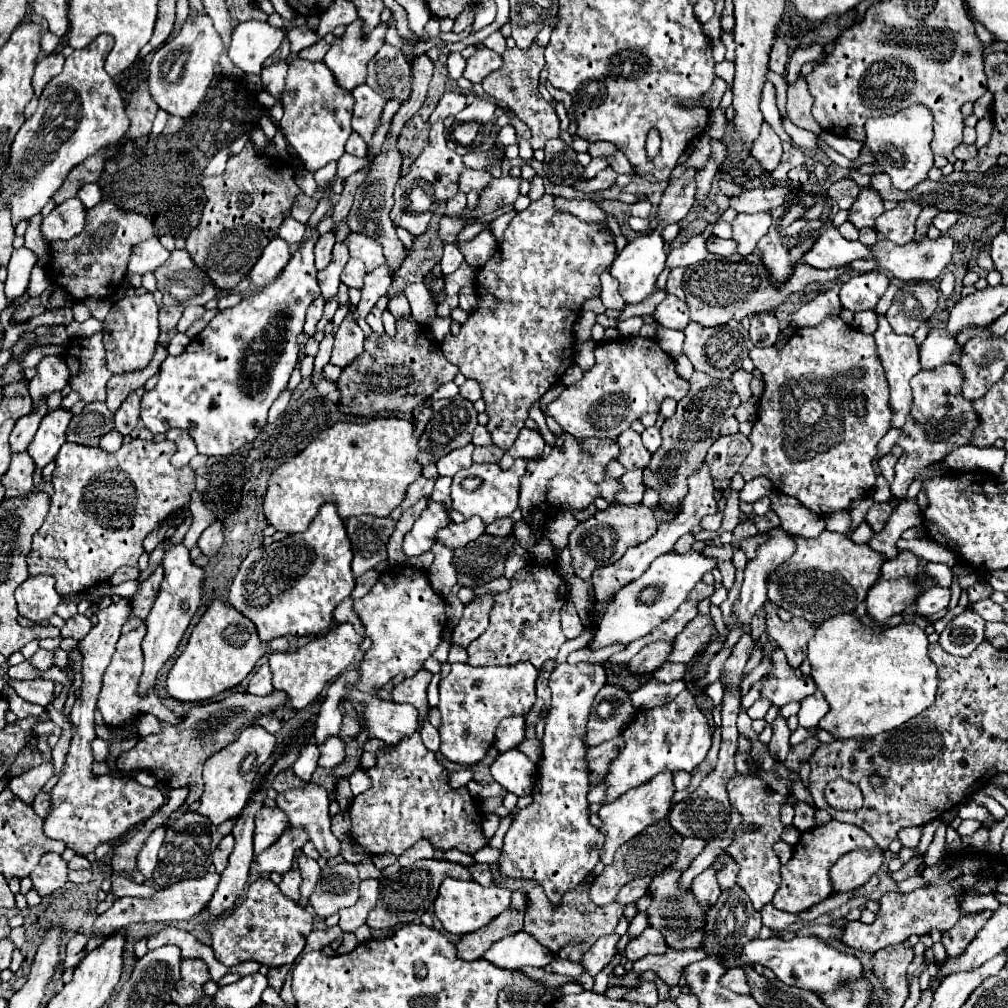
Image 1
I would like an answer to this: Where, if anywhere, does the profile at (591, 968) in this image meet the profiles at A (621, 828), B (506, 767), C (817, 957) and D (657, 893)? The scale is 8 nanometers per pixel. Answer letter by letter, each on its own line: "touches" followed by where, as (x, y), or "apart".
A: apart
B: apart
C: apart
D: apart

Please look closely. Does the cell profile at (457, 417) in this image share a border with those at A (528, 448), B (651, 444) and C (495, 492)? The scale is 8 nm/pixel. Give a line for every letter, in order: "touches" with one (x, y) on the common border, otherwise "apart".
A: apart
B: apart
C: apart

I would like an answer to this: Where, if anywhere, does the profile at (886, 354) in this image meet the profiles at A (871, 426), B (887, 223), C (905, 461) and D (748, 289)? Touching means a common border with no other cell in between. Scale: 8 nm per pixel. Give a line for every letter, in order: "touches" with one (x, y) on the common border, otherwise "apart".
A: touches (885, 378)
B: apart
C: touches (910, 398)
D: apart

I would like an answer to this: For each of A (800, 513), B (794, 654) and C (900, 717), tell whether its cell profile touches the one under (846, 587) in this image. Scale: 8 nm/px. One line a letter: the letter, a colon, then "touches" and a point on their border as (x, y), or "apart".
A: touches (808, 537)
B: touches (773, 603)
C: touches (836, 615)

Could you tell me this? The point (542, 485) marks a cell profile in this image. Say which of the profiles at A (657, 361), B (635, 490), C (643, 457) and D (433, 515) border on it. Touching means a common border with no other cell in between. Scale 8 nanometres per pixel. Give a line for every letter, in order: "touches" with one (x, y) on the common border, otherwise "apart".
A: touches (590, 437)
B: touches (619, 491)
C: touches (619, 448)
D: apart

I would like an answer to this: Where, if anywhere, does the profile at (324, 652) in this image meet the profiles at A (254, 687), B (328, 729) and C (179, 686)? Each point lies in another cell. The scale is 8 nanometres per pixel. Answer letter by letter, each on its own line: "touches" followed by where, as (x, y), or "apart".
A: touches (271, 677)
B: touches (338, 676)
C: touches (280, 651)

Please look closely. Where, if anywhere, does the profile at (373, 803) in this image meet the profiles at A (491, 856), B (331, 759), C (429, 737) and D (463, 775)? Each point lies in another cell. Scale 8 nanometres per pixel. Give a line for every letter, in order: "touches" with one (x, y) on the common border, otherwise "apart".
A: touches (479, 849)
B: apart
C: touches (424, 744)
D: touches (450, 786)

